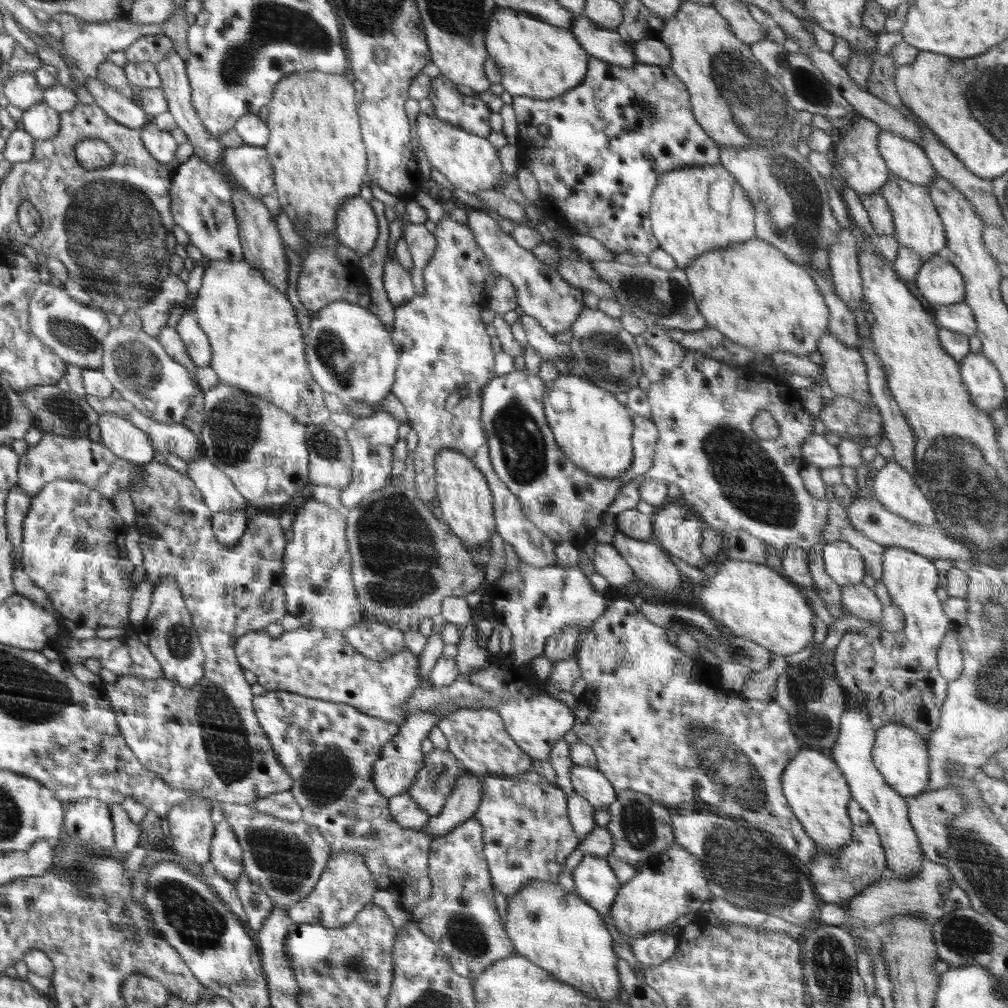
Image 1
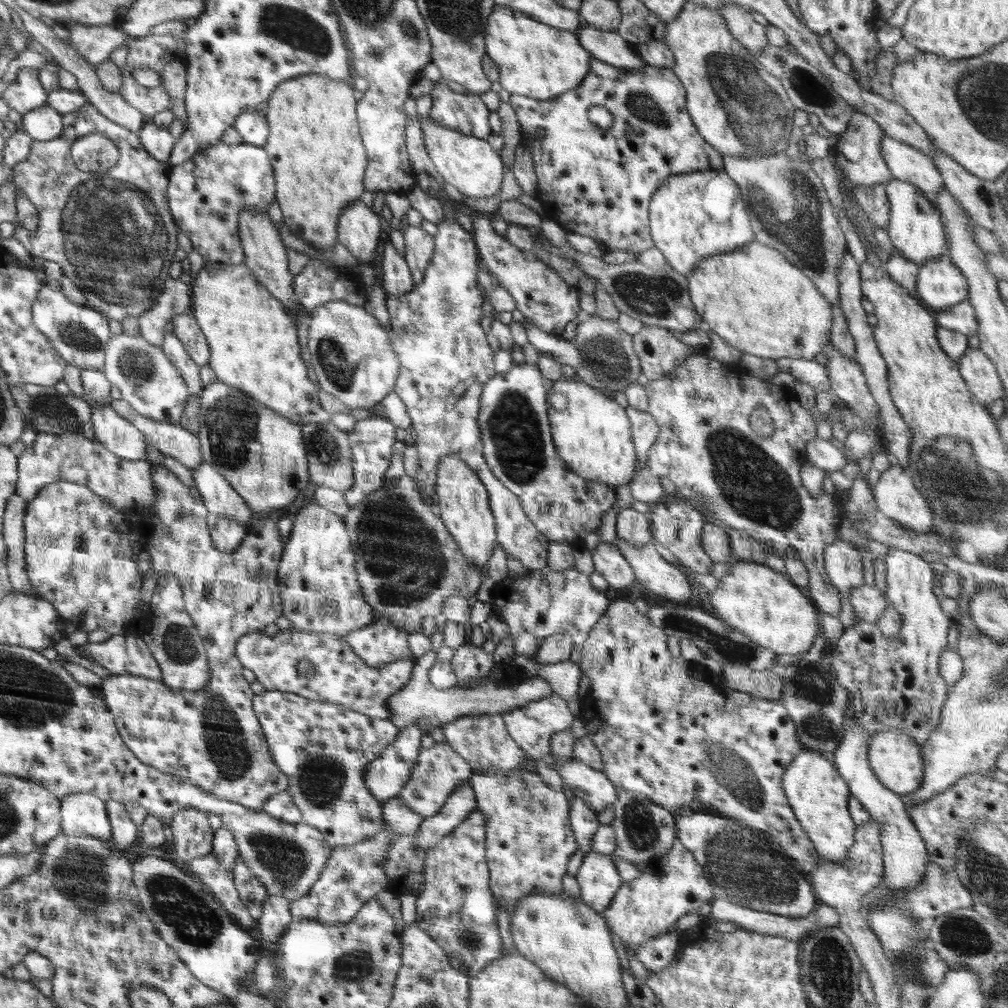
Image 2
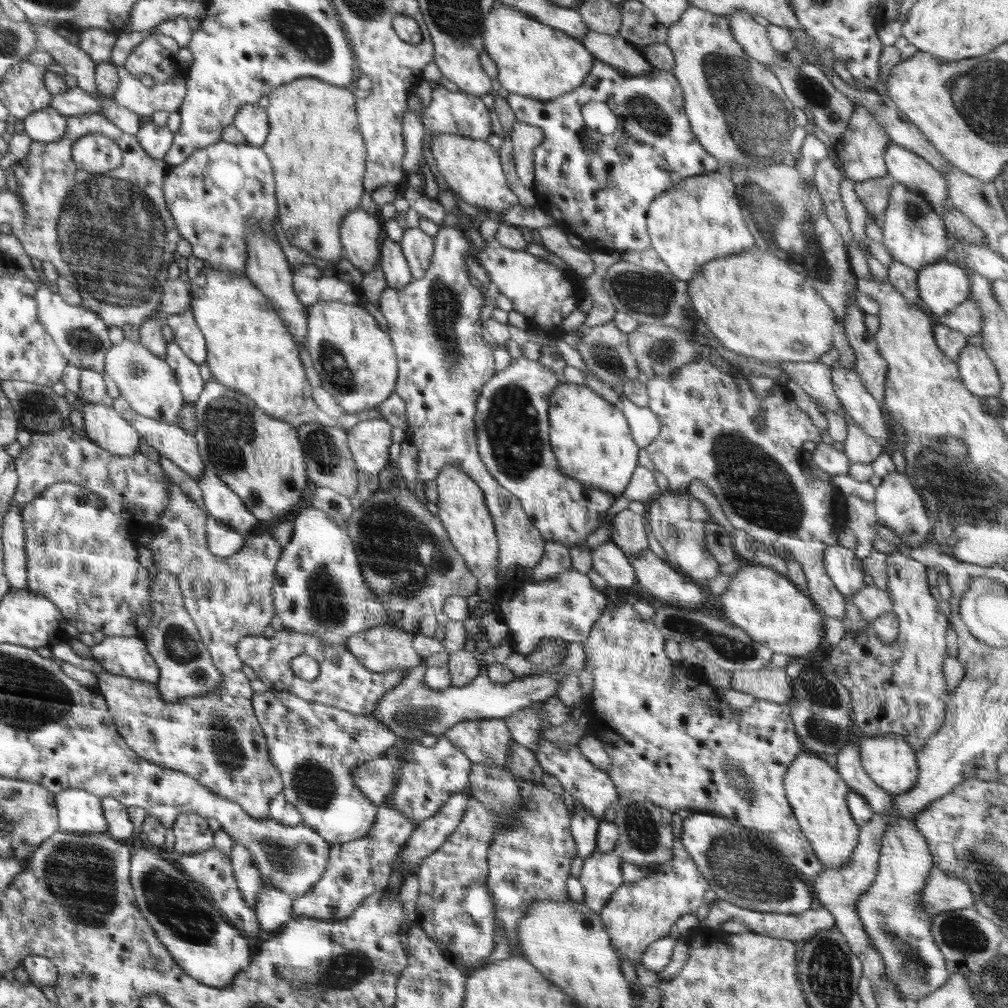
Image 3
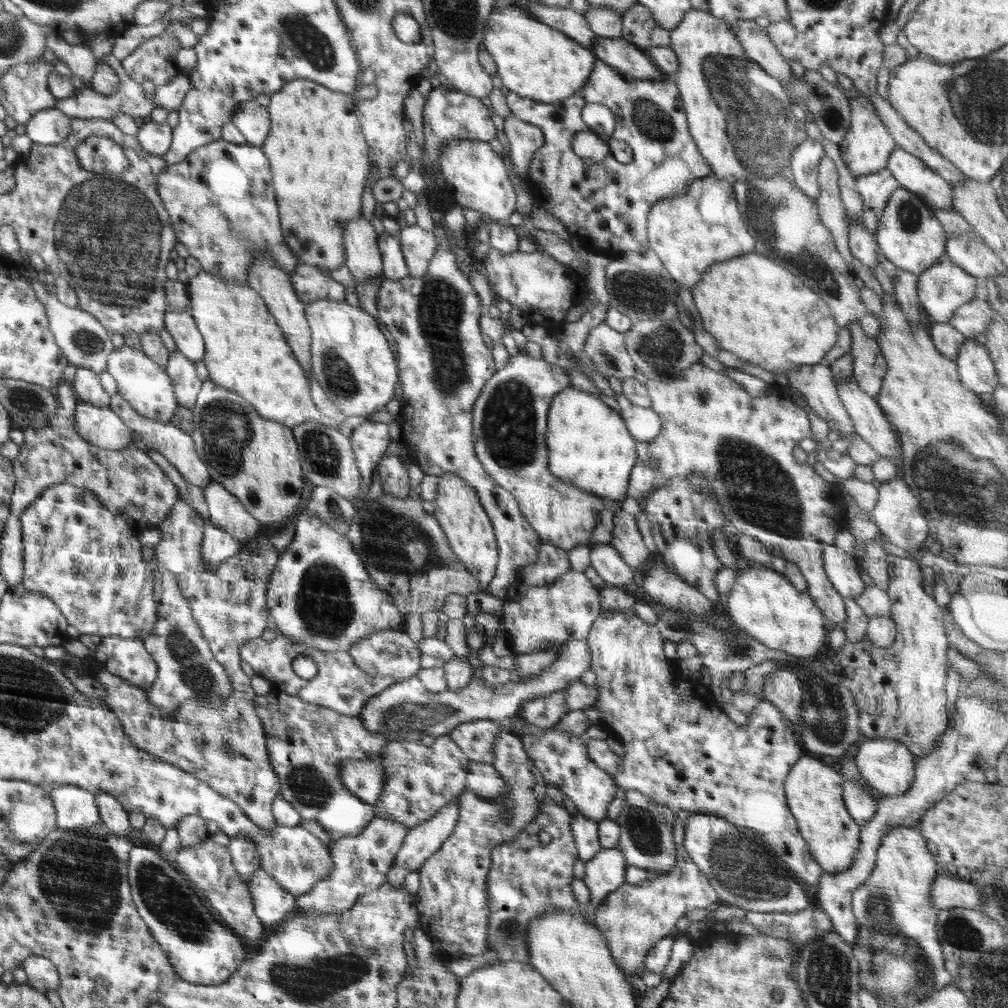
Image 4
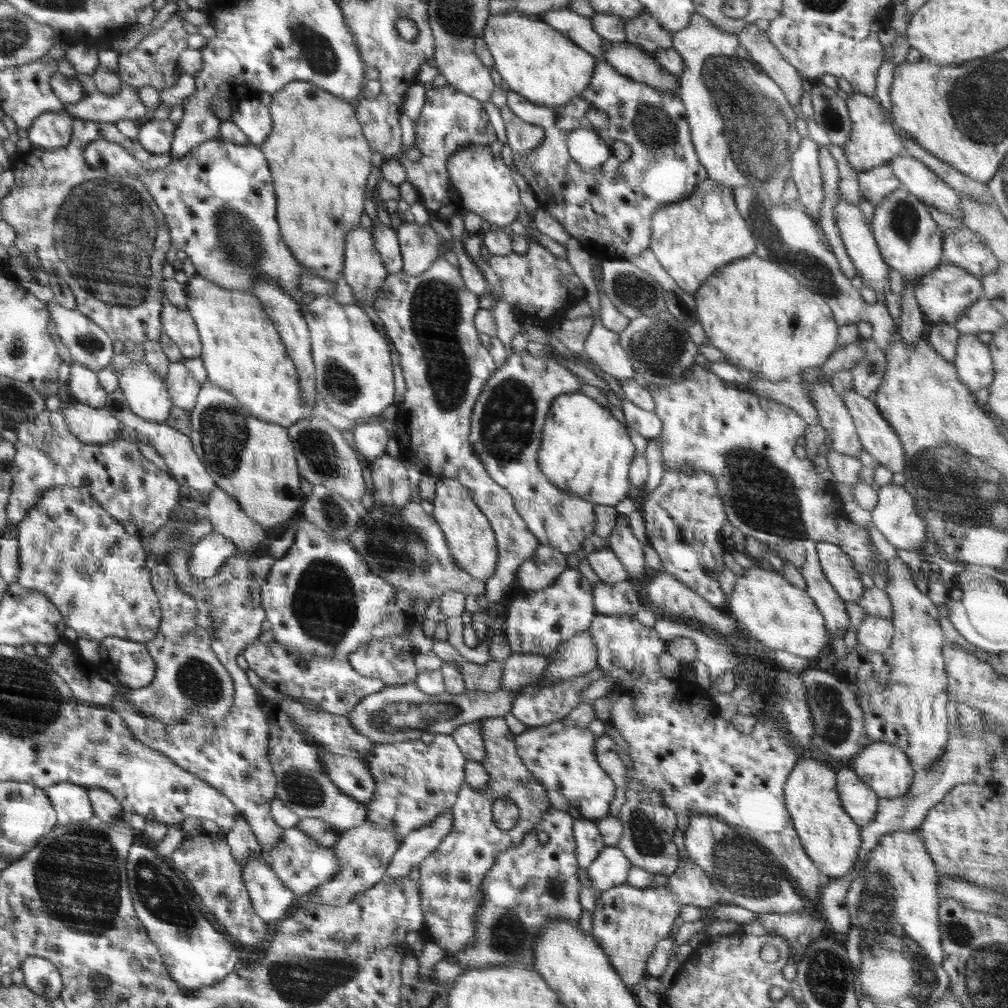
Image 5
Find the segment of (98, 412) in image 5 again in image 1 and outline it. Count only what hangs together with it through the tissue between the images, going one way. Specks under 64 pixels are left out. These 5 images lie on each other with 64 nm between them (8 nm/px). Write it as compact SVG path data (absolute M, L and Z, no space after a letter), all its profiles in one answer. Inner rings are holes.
M99 413L98 428L102 444L109 448L118 458L132 464L145 465L154 460L155 448L150 443L150 436L145 430L137 428L125 417Z

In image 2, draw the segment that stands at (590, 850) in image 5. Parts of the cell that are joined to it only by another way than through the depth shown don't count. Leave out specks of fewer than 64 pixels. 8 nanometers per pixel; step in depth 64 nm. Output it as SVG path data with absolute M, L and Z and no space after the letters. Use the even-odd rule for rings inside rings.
M574 797L570 803L569 821L579 849L582 853L588 854L592 837L600 826L596 812L586 801Z

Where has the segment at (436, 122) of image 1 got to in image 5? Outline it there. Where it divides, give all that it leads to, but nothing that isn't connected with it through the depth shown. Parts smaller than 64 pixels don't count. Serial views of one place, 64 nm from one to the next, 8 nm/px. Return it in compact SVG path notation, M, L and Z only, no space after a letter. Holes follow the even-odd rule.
M464 145L446 160L450 182L460 194L461 209L475 212L492 226L509 228L520 210L518 187L510 168L501 158L496 158L489 145Z

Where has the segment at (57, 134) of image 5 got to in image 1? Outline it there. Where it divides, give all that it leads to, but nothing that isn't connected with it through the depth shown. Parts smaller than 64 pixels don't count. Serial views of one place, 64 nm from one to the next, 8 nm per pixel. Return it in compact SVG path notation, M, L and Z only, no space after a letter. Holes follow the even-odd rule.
M43 100L23 110L21 121L25 132L35 139L48 140L60 130L60 113L50 108Z

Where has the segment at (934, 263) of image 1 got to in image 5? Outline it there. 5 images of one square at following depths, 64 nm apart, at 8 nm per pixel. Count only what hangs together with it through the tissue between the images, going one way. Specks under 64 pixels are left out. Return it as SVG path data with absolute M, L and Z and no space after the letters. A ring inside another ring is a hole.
M940 263L932 271L922 275L915 283L914 294L922 314L934 323L953 325L958 321L960 313L970 307L974 301L982 298L981 278L970 274L967 270L953 264Z

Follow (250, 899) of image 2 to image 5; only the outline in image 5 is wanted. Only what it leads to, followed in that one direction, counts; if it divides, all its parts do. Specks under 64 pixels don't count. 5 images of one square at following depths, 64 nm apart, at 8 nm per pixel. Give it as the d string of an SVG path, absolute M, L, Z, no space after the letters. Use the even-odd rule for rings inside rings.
M242 812L236 814L232 831L226 833L225 836L225 843L231 849L233 860L241 870L247 866L249 856L260 855L262 852L260 844Z

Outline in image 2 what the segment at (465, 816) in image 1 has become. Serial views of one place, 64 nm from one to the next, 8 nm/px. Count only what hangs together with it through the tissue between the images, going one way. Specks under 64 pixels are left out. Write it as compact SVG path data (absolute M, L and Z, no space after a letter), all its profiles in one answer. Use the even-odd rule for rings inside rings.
M470 780L464 781L449 797L444 806L434 815L426 817L416 832L417 848L429 850L442 837L450 835L462 821L477 808L476 793Z

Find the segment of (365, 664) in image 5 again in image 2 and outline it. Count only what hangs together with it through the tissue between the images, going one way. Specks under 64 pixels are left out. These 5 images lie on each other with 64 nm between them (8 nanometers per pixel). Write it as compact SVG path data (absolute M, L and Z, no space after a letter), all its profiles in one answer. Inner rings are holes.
M382 618L366 627L352 630L343 639L366 665L376 668L396 659L412 657L412 650L407 642L408 636L408 633L397 629L386 618Z

